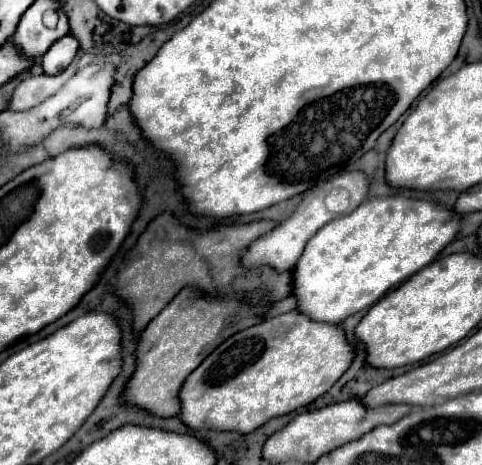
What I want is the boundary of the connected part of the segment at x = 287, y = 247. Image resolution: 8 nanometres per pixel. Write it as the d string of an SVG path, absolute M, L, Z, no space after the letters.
M343 172L335 174L329 180L313 186L303 194L301 204L297 210L283 222L279 222L273 230L263 234L263 238L257 238L247 246L247 252L243 254L243 266L271 266L273 270L291 270L295 262L299 260L307 240L315 236L317 230L321 230L327 222L351 214L367 196L369 182L363 172Z

